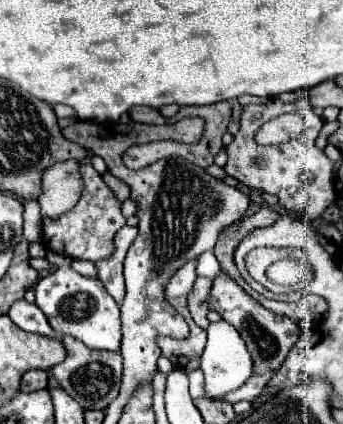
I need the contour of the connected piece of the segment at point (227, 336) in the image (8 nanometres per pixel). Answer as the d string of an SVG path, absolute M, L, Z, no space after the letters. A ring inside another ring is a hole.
M218 321L218 323L210 323L208 327L208 343L204 347L204 353L200 357L200 369L204 371L206 377L206 397L222 397L238 387L244 385L244 381L252 375L252 359L250 353L246 351L246 345L242 341L242 337L238 335L238 331L226 323L226 321Z

